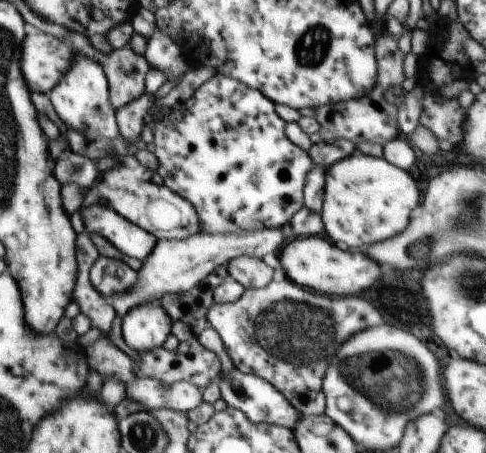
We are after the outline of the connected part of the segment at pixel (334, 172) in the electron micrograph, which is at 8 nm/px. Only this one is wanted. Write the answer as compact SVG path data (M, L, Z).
M356 149L324 171L319 216L323 235L333 243L340 241L363 251L366 246L396 236L408 225L410 211L420 201L416 183L406 171L390 165L384 158L369 156Z

